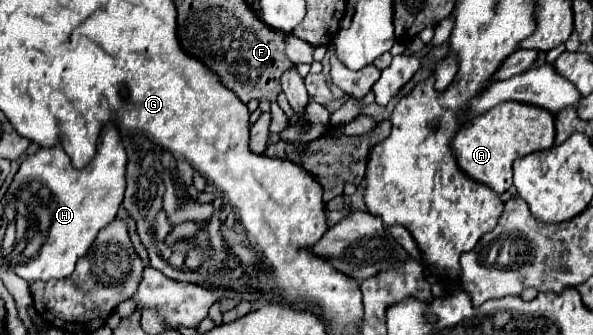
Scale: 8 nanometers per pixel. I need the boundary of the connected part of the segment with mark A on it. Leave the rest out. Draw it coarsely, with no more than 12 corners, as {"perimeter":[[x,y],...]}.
{"perimeter":[[504,101],[452,141],[460,169],[496,193],[512,163],[550,149],[554,113]]}

